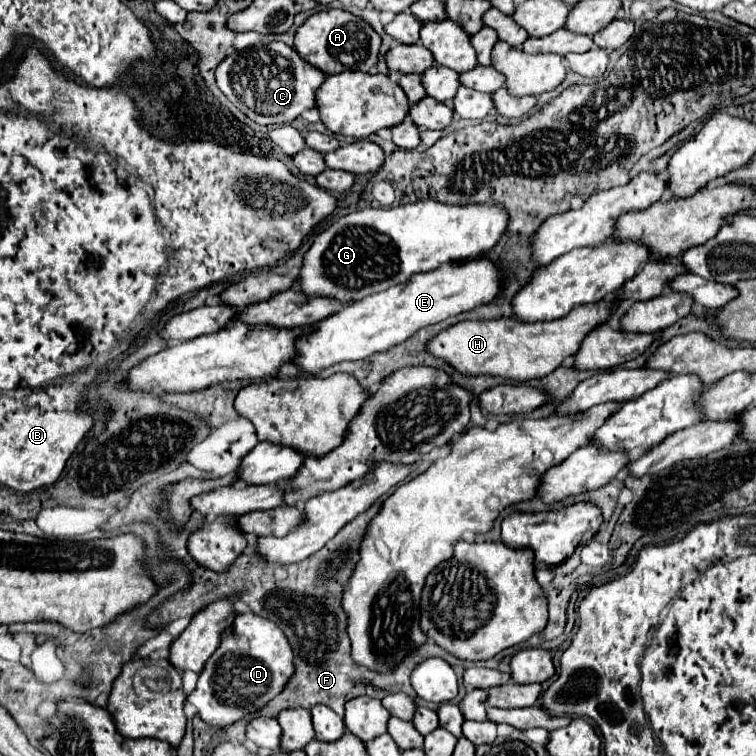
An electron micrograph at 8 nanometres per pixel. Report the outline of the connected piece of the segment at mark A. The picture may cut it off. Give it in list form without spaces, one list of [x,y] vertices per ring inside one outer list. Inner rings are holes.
[[[342,9],[318,11],[310,15],[306,23],[298,27],[294,39],[294,47],[304,57],[304,61],[322,69],[326,75],[336,75],[342,73],[344,69],[364,71],[364,73],[370,71],[378,63],[380,45],[382,45],[382,37],[372,29],[368,21]]]

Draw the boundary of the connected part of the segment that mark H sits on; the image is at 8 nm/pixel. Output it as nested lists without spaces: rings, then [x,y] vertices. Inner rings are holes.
[[[600,301],[598,305],[580,305],[580,309],[574,309],[574,313],[568,313],[562,321],[548,321],[546,325],[522,325],[522,321],[514,321],[512,317],[496,321],[460,321],[428,341],[426,351],[446,361],[464,377],[490,375],[526,383],[552,373],[566,357],[578,351],[582,339],[596,325],[608,321],[612,315],[614,305],[610,301]]]

